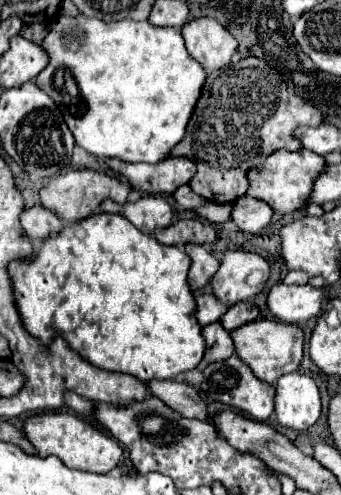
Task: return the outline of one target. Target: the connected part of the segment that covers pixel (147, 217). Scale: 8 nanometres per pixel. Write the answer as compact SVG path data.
M155 195L141 197L136 202L120 204L114 212L128 218L144 234L152 234L156 228L166 228L172 220L172 210L168 202Z

